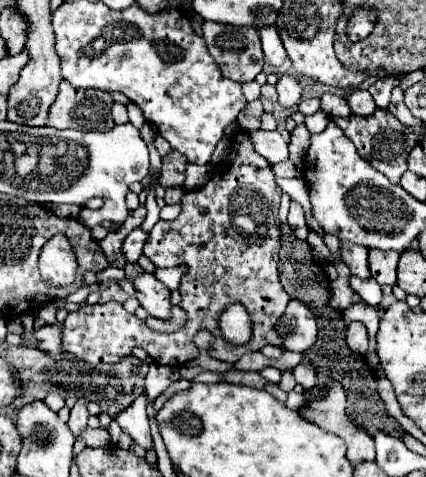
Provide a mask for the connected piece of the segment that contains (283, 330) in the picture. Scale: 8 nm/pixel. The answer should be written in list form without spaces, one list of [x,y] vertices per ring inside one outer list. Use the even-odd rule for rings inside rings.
[[[291,300],[285,314],[275,324],[279,338],[283,340],[283,350],[305,352],[317,340],[317,322],[313,312],[299,300]]]

